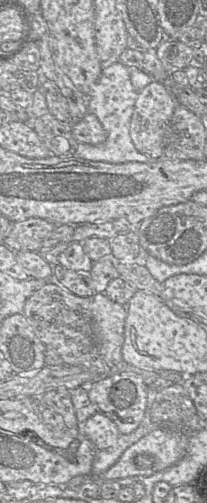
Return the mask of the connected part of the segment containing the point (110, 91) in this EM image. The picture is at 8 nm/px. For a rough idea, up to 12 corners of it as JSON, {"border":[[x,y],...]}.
{"border":[[104,65],[87,96],[104,143],[75,156],[112,164],[158,161],[130,137],[138,92],[130,68]]}

